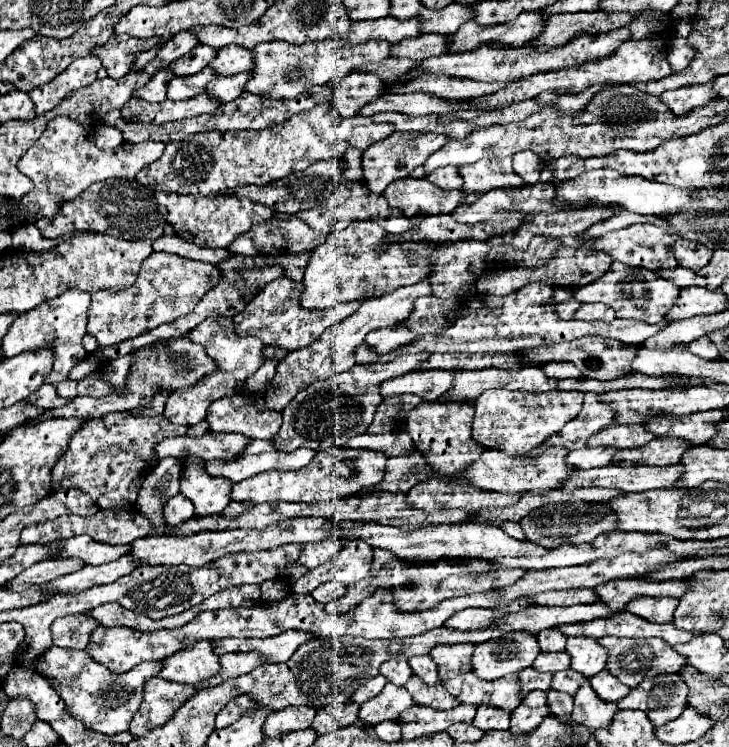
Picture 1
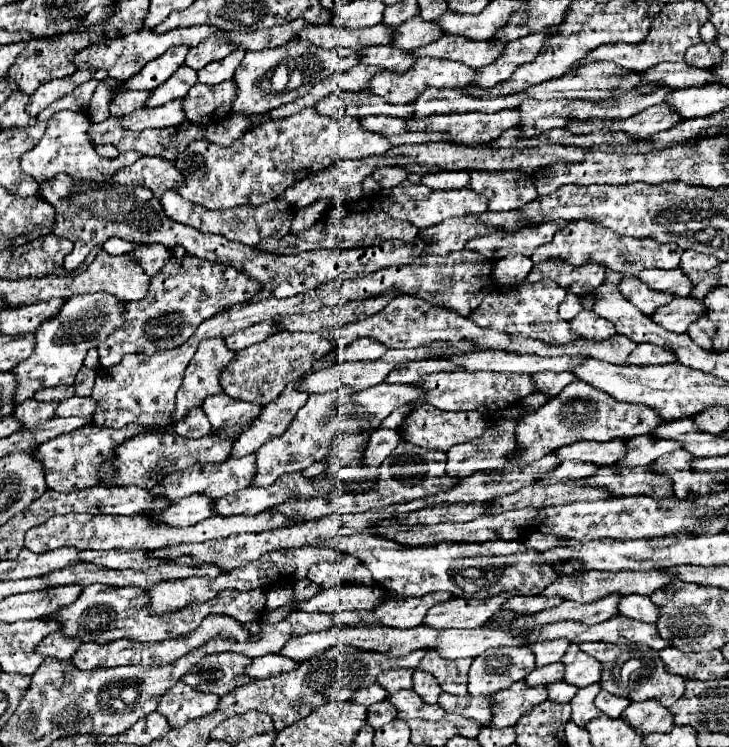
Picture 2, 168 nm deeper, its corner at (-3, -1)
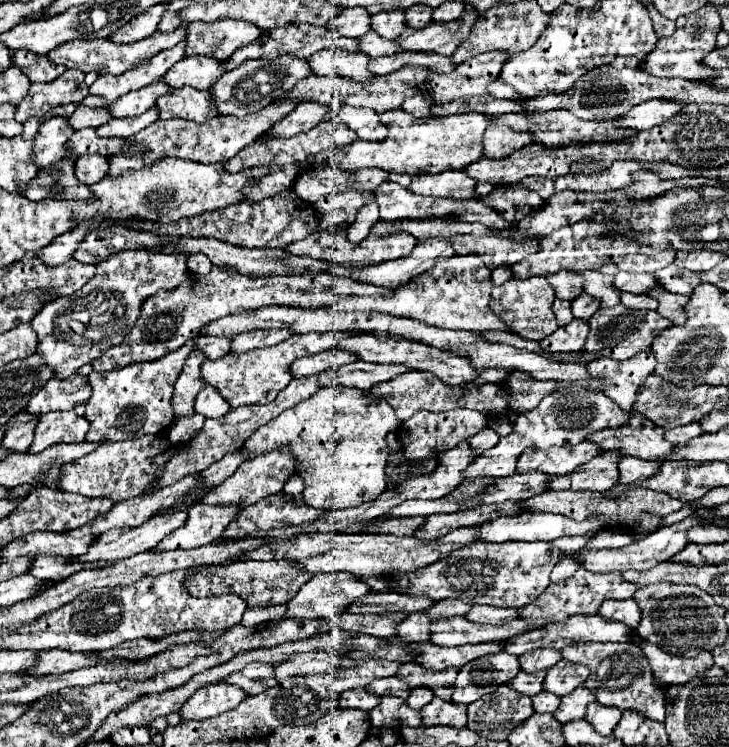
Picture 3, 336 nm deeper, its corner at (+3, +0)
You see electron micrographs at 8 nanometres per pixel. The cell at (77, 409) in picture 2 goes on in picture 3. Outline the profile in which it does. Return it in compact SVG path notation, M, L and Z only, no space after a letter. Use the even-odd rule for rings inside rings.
M46 412L40 416L34 442L28 452L42 452L58 442L82 442L88 432L88 420L68 412Z

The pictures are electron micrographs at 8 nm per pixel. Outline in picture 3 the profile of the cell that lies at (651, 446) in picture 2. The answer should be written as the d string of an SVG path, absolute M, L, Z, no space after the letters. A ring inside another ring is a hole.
M616 450L602 452L600 456L586 462L584 466L578 466L570 474L550 478L550 488L554 488L554 490L572 488L572 490L606 492L618 484L618 462L622 460L622 456L624 454L616 452Z

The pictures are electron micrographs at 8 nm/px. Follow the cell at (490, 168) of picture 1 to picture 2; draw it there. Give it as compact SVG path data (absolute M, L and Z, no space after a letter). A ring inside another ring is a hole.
M470 171L470 189L488 197L490 211L512 211L538 199L532 177L524 171L480 173Z

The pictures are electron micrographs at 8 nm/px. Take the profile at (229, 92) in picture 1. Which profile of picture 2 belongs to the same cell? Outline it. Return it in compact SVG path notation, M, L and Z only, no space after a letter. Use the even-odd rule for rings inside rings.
M224 81L218 85L196 83L184 97L186 119L192 123L218 121L218 117L224 119L230 115L234 95L236 95L234 81Z

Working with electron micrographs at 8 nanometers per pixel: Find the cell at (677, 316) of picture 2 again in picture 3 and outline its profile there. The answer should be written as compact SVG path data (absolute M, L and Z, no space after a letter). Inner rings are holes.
M618 304L614 308L602 308L592 316L590 336L588 336L584 350L600 352L602 356L610 356L616 360L626 360L626 358L634 356L636 352L648 350L652 340L670 326L672 326L672 322L668 318L658 316L656 310L630 310L630 308L624 308L622 304Z

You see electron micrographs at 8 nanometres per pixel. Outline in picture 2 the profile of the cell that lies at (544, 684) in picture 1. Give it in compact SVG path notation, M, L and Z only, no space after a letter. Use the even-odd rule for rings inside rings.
M524 681L514 683L506 691L498 691L492 697L492 719L488 727L504 729L514 727L524 713L532 711L536 705L548 699L546 687L528 687Z

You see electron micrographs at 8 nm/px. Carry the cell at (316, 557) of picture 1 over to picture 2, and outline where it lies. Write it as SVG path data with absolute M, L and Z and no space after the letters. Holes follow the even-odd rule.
M346 555L340 563L316 563L308 571L308 579L316 583L320 589L330 589L334 585L344 585L352 581L352 569L360 565L360 561L352 555Z

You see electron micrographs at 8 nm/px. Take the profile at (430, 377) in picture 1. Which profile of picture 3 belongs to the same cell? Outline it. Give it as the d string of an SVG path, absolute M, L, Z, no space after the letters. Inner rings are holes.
M328 386L320 388L312 398L300 402L298 406L282 412L270 424L264 424L246 440L244 448L250 448L250 456L254 458L262 452L270 452L274 448L280 448L282 444L290 446L296 454L296 474L304 480L304 492L302 500L304 504L312 504L314 508L350 508L358 506L362 502L378 498L386 490L384 480L384 466L388 458L388 444L386 434L398 426L398 418L394 414L394 408L380 398L366 396L364 390L358 388L344 388L344 386Z

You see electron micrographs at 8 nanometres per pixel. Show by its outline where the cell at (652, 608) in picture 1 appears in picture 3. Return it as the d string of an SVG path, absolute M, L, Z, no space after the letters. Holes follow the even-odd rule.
M634 598L628 600L606 600L602 604L602 608L598 610L598 614L602 618L614 620L614 622L622 622L630 628L638 628L640 624L640 608L636 604Z

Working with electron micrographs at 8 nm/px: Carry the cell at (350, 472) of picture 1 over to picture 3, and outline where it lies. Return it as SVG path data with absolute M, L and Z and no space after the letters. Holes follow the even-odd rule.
M196 502L188 508L188 520L182 528L166 536L156 550L176 550L176 548L198 548L222 536L226 526L238 518L244 510L240 504L204 504Z

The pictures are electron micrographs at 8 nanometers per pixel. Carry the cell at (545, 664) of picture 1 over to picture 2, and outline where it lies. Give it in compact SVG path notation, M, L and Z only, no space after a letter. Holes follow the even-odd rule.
M552 663L546 667L534 669L524 681L528 687L538 687L538 685L550 685L556 681L562 681L564 677L564 665L562 663Z

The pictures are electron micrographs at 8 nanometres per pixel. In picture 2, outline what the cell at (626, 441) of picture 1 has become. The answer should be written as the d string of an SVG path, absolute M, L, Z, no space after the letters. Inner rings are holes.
M612 439L606 443L600 441L578 441L566 447L556 449L556 455L560 459L574 459L582 463L594 463L594 465L614 465L620 457L626 453L626 441L624 439Z

